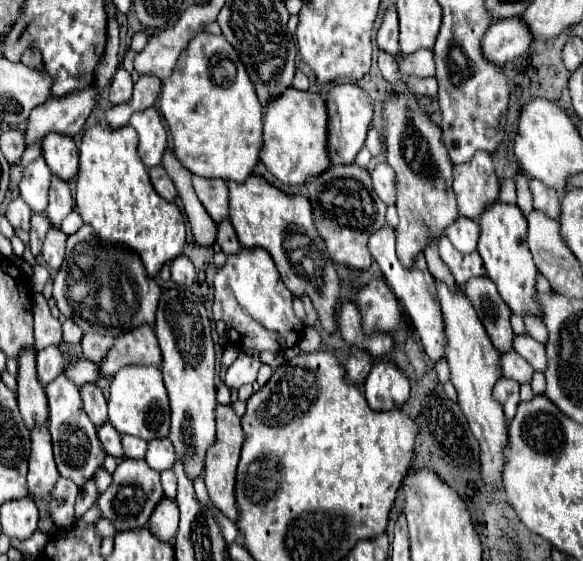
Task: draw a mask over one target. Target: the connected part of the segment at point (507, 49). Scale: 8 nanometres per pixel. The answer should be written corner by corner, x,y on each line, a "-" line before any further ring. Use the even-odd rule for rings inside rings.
521,16
503,18
487,30
483,38
483,50
491,62
505,66
507,62
519,58
531,42
533,34

